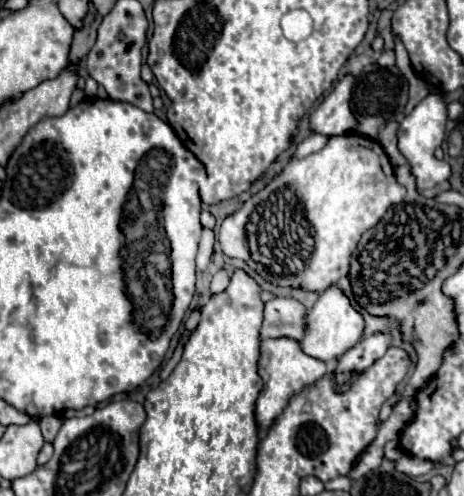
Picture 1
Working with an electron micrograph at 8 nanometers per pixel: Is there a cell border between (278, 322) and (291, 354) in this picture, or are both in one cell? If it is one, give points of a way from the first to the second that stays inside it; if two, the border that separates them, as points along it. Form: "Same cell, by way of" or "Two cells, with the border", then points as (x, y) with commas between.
Two cells, with the border (261, 340), (283, 336), (300, 340)

